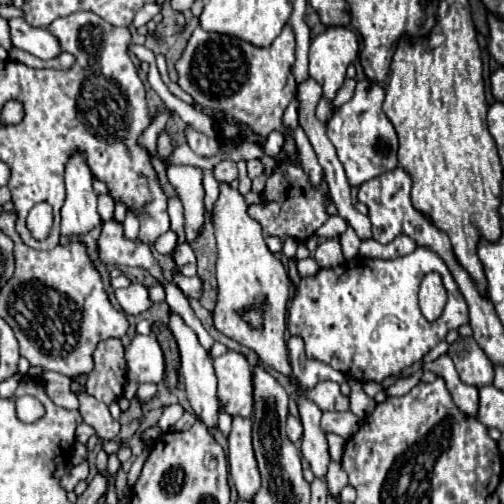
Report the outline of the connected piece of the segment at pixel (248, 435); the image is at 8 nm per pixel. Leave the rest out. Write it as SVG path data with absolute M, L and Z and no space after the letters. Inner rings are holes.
M234 416L232 430L228 434L228 462L230 476L242 500L252 500L260 488L260 474L252 452L252 420Z

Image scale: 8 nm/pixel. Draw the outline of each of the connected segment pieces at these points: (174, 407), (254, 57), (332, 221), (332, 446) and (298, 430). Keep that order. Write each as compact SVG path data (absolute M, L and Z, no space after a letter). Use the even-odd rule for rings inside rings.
M171 404L164 408L164 414L162 414L162 424L158 420L158 426L162 426L162 430L166 432L168 426L172 426L176 420L180 419L180 416L183 416L184 409L180 404Z
M290 24L284 26L284 30L278 34L278 38L268 46L268 48L256 48L254 44L248 44L246 40L240 38L228 38L220 34L210 34L202 30L200 26L194 30L192 38L188 40L188 46L182 54L182 58L176 64L178 70L178 84L182 90L186 90L194 100L196 108L210 114L214 110L226 110L234 120L248 124L254 132L268 136L272 130L282 130L282 114L292 100L294 92L294 76L292 68L295 63L296 40L294 40L294 30Z
M330 216L326 224L322 224L316 230L316 236L324 236L324 238L336 238L346 230L346 222L340 216Z
M324 434L326 440L328 440L328 452L330 452L330 458L334 462L340 462L342 460L342 452L344 452L344 444L346 440L342 436L336 436L336 434Z
M288 416L288 422L286 422L286 432L288 432L288 438L292 442L300 440L302 438L302 422L296 418L296 416Z

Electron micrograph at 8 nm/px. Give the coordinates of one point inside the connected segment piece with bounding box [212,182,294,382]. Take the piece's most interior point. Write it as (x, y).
(248, 272)

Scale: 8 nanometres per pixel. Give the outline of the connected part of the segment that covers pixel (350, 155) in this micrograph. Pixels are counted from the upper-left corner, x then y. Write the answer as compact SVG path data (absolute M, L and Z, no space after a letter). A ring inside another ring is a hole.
M368 78L358 80L352 100L340 106L326 122L326 134L336 148L338 160L346 170L350 186L360 186L362 182L376 178L388 170L394 170L398 166L398 136L392 122L382 112L382 102L384 102L384 88L380 84Z

